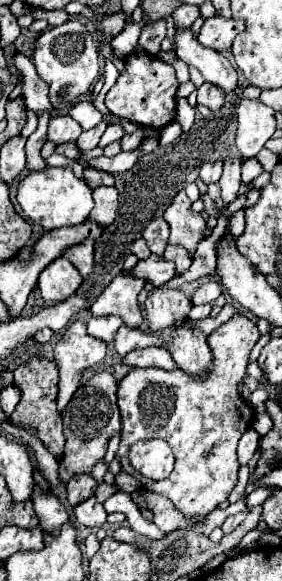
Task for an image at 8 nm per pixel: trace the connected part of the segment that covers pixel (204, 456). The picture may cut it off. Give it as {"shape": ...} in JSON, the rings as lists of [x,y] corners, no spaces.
{"shape":[[[234,314],[228,322],[218,326],[208,336],[208,344],[214,354],[212,372],[208,378],[196,380],[196,378],[184,374],[182,370],[168,372],[168,370],[160,370],[160,368],[150,368],[150,370],[132,368],[118,384],[118,408],[122,414],[120,446],[132,446],[134,442],[144,440],[144,438],[162,438],[170,444],[170,448],[174,450],[174,456],[176,456],[174,470],[166,480],[152,484],[150,480],[138,476],[136,472],[134,472],[134,478],[138,478],[142,482],[144,490],[152,490],[156,494],[170,498],[170,502],[176,506],[176,510],[180,510],[184,516],[198,518],[198,516],[208,514],[210,510],[214,510],[218,504],[222,504],[228,498],[228,494],[232,492],[232,488],[238,482],[238,466],[240,464],[236,458],[236,446],[238,446],[242,432],[252,424],[252,418],[254,418],[252,408],[246,406],[246,402],[242,400],[242,396],[238,392],[238,384],[240,384],[242,376],[246,374],[248,356],[258,338],[260,338],[260,332],[258,332],[256,322],[252,322],[244,314]]]}

